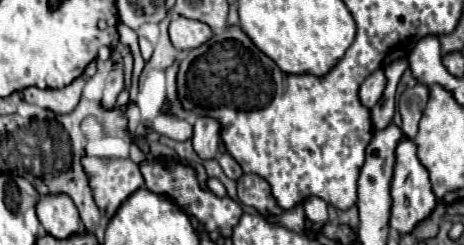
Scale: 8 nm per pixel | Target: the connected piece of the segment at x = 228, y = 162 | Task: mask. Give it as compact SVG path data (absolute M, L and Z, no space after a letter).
M225 152L225 154L221 154L221 158L219 158L219 164L221 164L221 168L223 168L223 172L227 174L227 178L231 178L231 180L239 180L241 176L243 176L243 170L241 170L241 166Z

